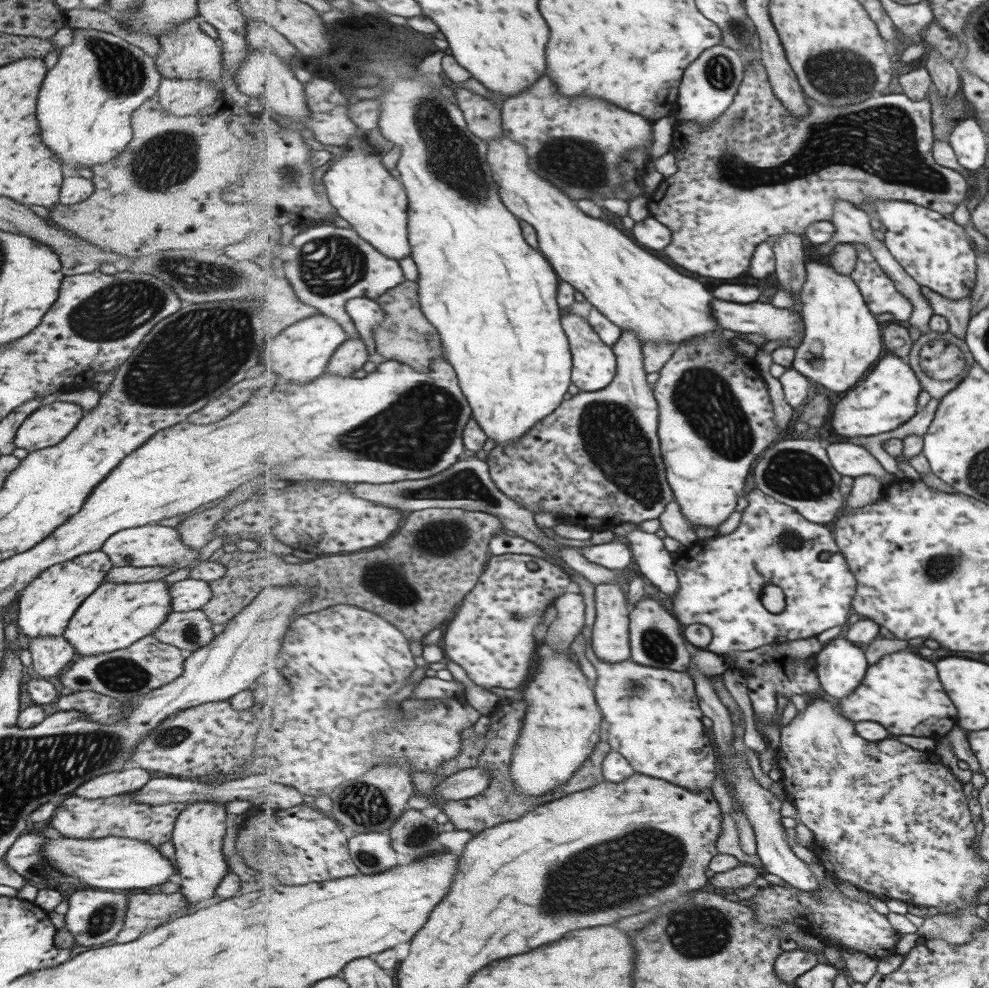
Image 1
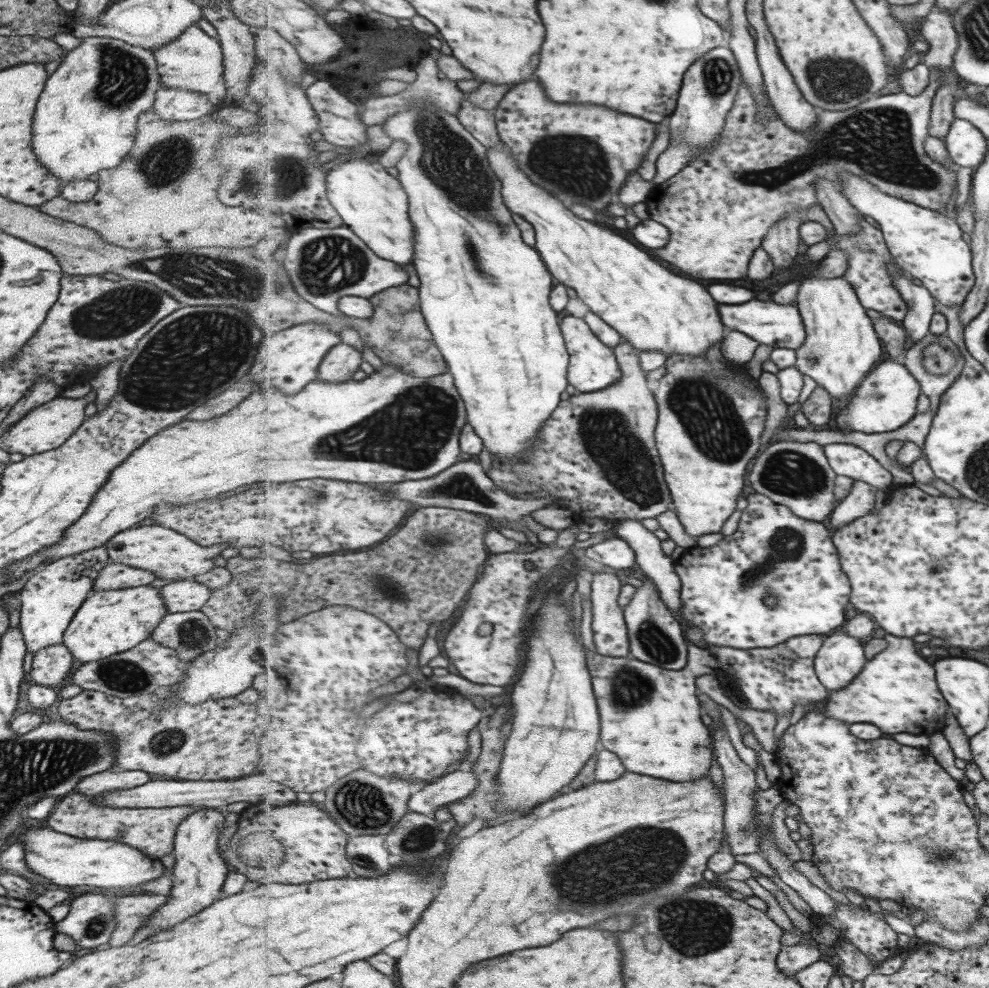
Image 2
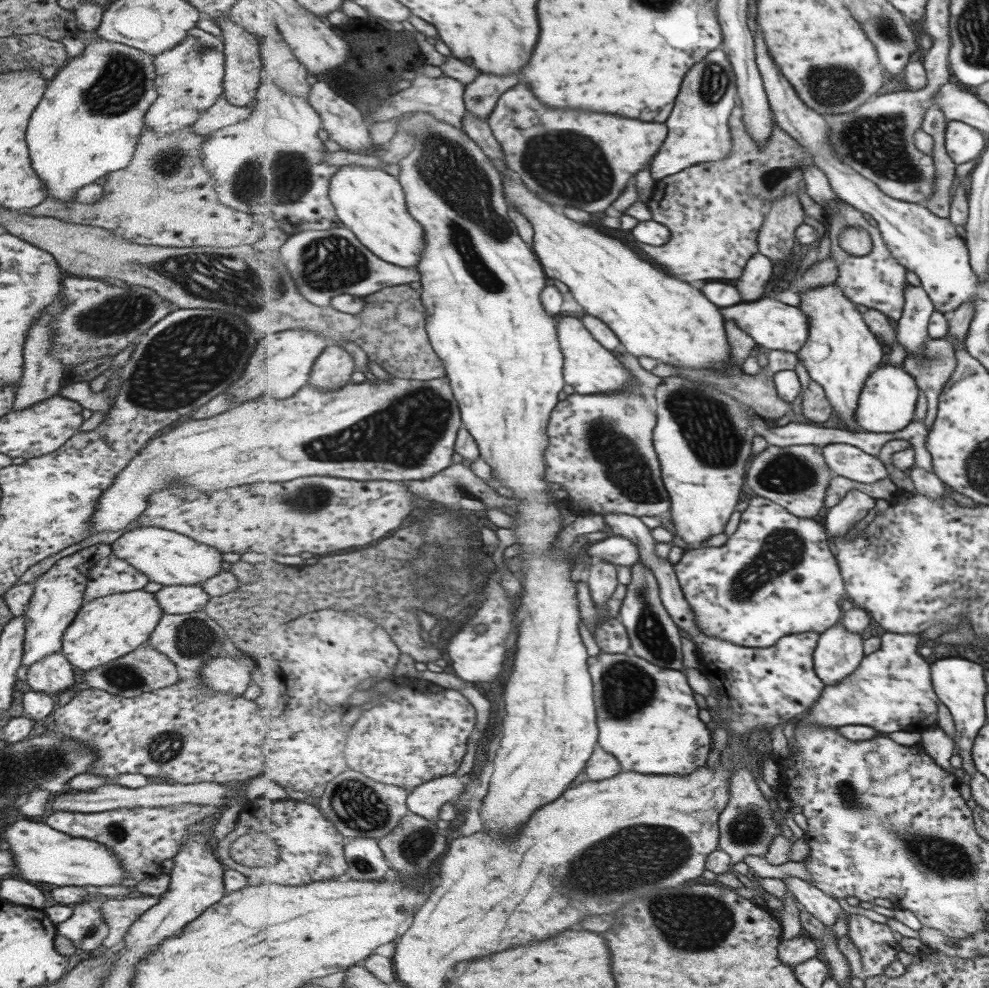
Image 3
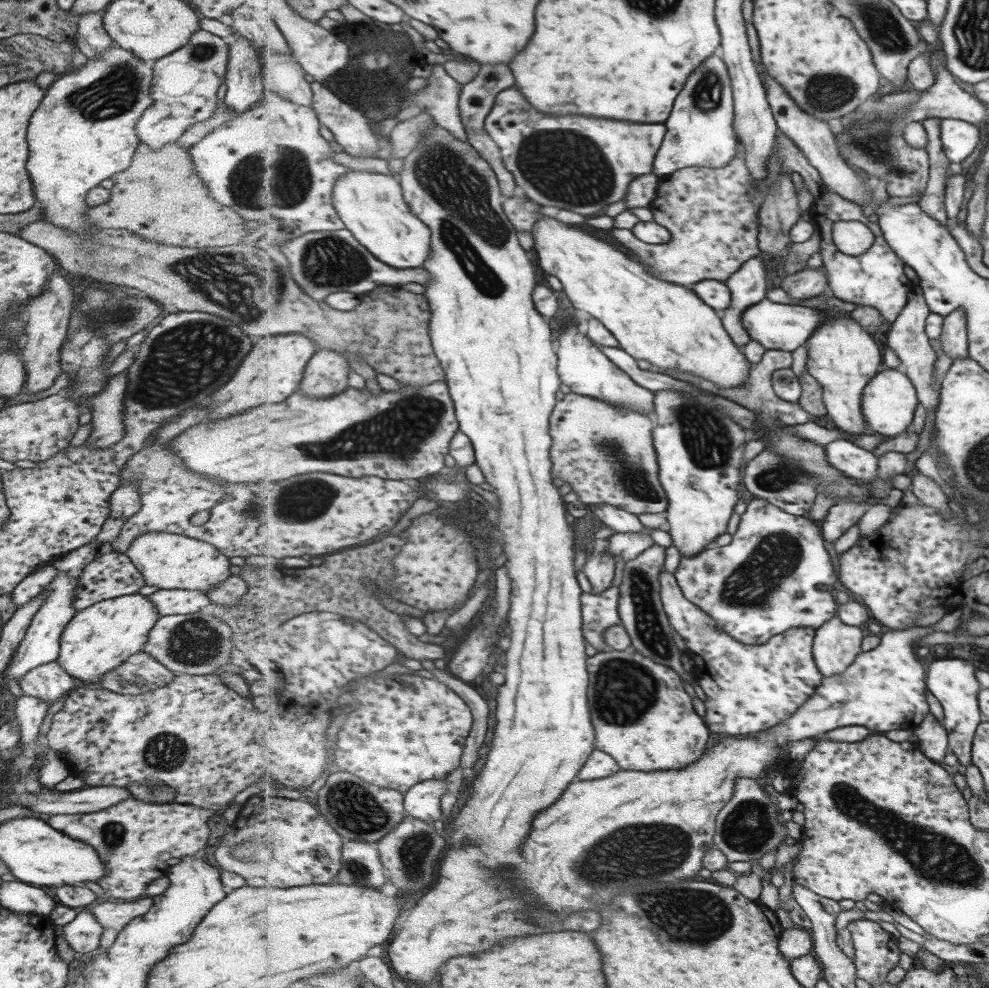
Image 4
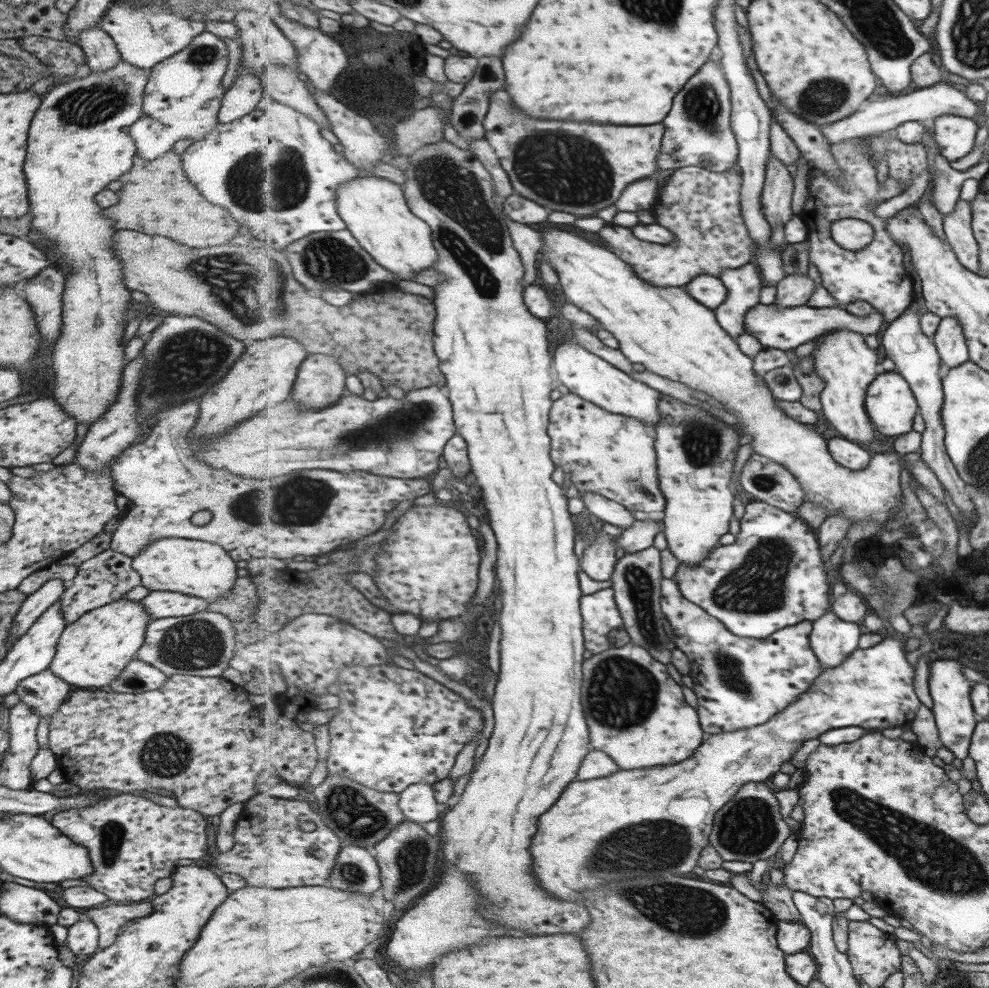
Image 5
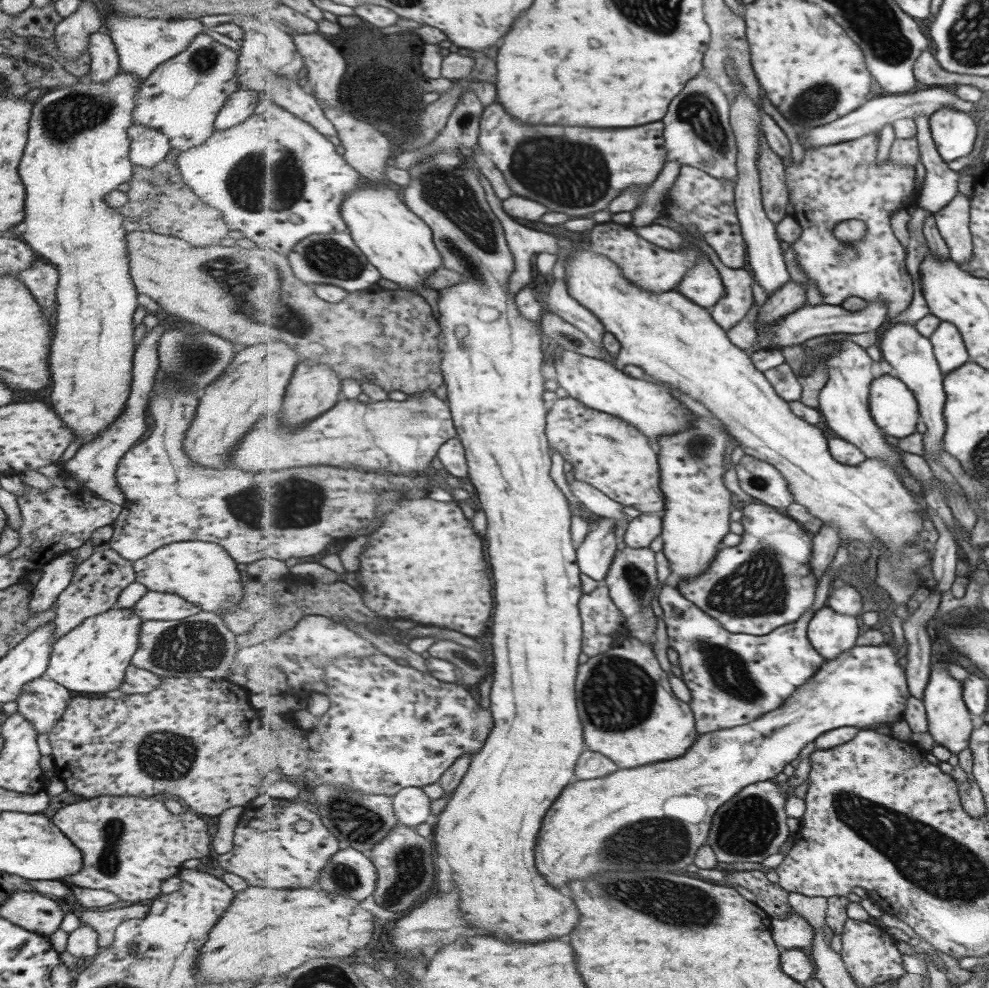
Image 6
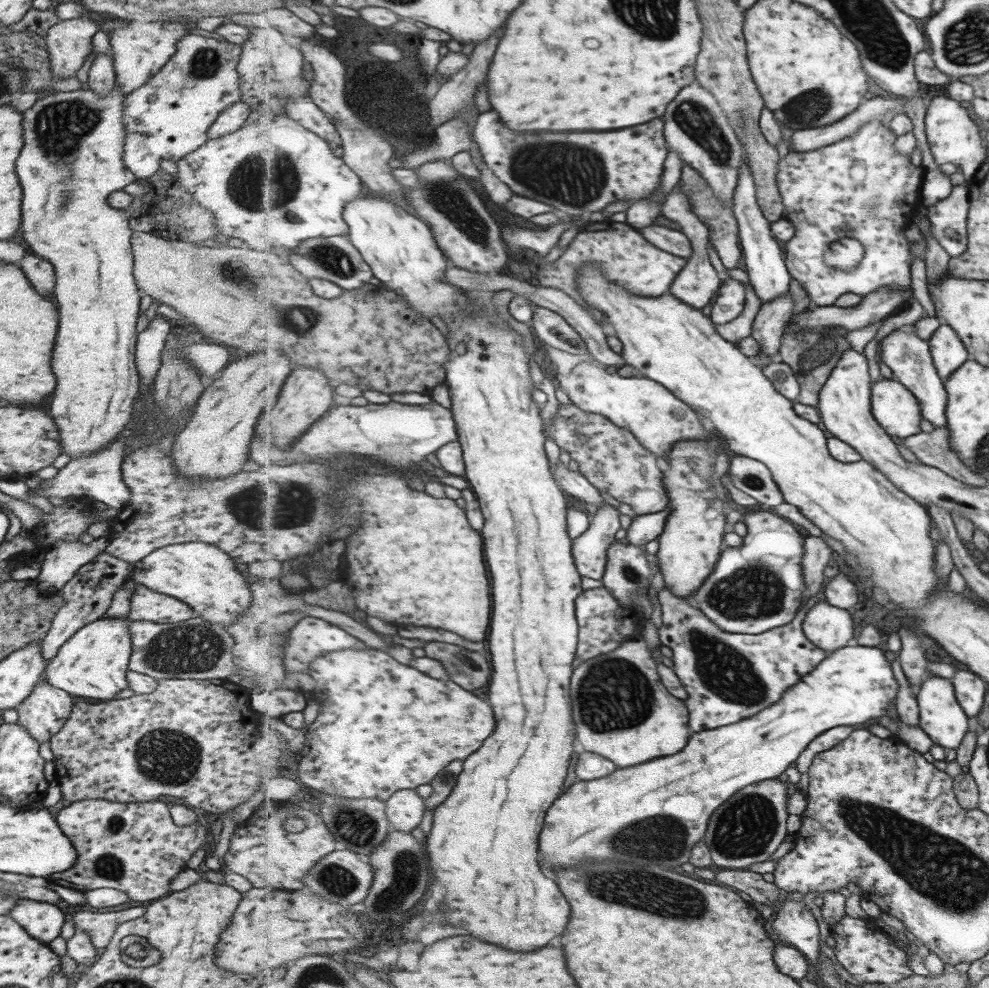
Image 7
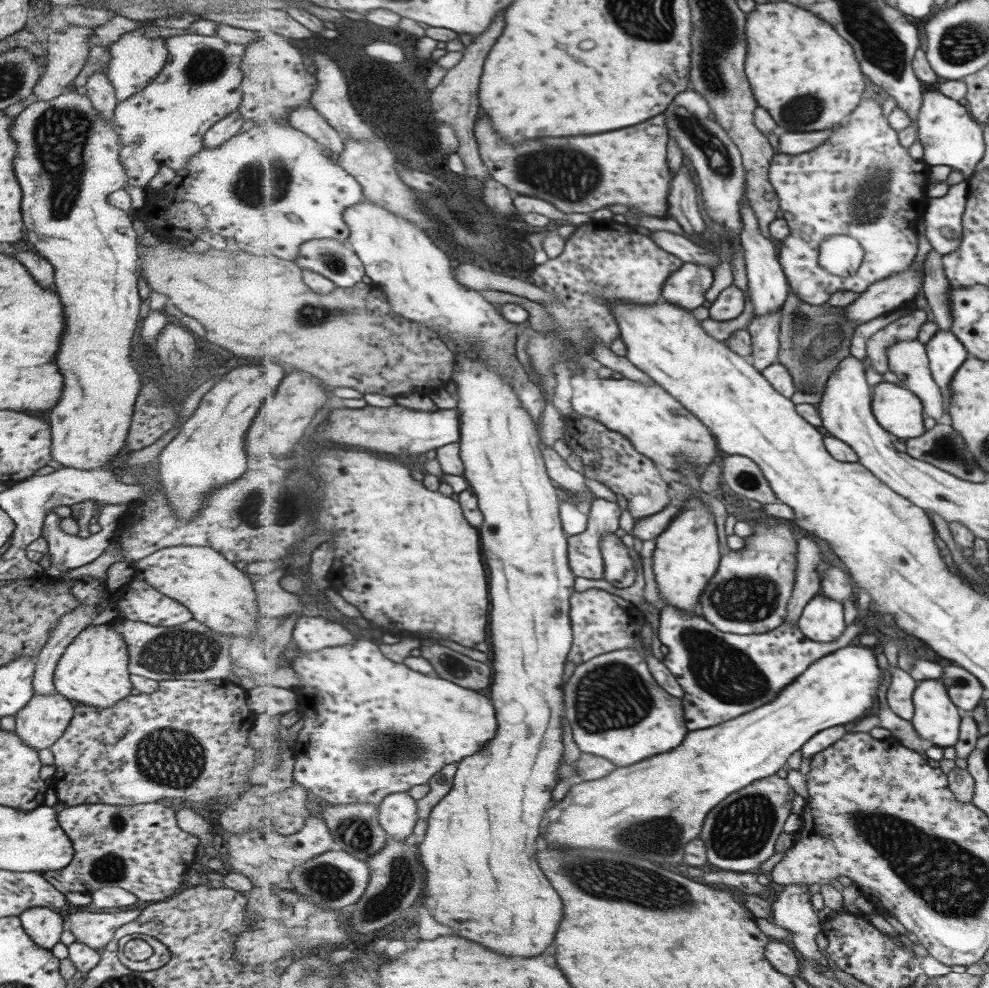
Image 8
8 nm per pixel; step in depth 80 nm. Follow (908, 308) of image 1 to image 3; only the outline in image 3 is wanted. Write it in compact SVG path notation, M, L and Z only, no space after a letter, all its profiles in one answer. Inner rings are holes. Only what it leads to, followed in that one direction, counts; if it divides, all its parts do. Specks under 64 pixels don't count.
M843 200L842 202L838 202L838 206L836 207L840 212L837 216L824 210L824 217L830 225L830 257L833 258L833 262L837 262L837 266L839 266L839 279L837 279L837 283L839 283L839 286L846 292L847 298L853 300L853 304L863 305L868 309L883 312L887 317L898 322L903 317L903 312L906 308L908 269L893 257L891 250L888 248L886 242L883 241L882 232L879 230L879 227L873 226L873 224L865 218L863 212ZM845 225L864 228L871 234L874 246L870 254L866 256L853 256L853 254L845 252L845 250L840 247L839 234Z

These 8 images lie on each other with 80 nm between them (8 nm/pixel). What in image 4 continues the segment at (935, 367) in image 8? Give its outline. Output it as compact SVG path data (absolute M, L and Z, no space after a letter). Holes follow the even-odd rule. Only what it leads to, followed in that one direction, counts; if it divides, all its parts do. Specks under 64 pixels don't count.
M963 310L951 312L943 317L942 332L937 339L941 343L941 350L944 350L951 360L968 356L966 318L963 316Z

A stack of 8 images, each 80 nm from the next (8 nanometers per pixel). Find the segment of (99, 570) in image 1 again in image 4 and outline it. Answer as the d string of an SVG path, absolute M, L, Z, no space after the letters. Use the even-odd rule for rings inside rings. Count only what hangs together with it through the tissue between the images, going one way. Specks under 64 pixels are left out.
M93 541L93 543L83 544L79 548L66 552L52 560L51 565L57 570L56 576L42 588L42 591L46 592L44 601L31 617L31 622L25 631L24 637L19 641L11 662L4 670L4 676L2 676L4 682L13 680L13 678L19 680L25 672L29 672L32 668L56 660L59 652L61 631L69 620L73 618L73 615L76 614L72 600L83 567L99 558L102 554L107 554L111 551L112 545L109 542L97 543Z

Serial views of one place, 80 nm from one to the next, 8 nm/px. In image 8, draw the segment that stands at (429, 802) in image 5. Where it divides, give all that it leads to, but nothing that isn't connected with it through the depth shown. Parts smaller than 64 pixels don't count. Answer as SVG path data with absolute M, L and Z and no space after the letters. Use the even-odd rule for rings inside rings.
M396 792L380 804L381 824L391 837L409 838L418 819L418 800L409 792Z

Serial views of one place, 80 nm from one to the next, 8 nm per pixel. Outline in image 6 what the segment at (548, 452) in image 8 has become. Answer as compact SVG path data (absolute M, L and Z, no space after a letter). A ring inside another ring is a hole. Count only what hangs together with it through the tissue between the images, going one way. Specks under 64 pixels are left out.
M574 477L572 484L569 486L572 494L579 502L584 504L588 511L598 515L599 518L615 519L619 523L626 520L630 521L625 514L625 510L623 510L624 504L613 500L588 482L576 480Z

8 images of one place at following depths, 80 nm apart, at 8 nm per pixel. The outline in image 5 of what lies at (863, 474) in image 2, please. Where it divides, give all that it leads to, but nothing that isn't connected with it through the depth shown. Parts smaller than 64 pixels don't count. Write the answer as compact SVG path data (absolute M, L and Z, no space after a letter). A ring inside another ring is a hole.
M843 436L829 439L828 448L839 464L853 471L869 468L874 455L865 446Z

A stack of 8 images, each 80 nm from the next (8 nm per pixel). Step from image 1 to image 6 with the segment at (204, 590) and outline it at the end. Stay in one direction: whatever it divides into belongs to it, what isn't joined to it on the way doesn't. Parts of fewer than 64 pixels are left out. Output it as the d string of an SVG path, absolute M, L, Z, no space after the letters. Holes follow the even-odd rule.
M147 591L132 606L131 610L142 621L183 620L183 617L197 614L199 606L183 600L176 594Z

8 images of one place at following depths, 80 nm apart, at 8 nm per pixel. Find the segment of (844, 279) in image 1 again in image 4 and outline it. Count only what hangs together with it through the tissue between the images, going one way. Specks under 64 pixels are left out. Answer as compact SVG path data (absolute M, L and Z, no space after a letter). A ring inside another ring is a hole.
M819 308L831 315L806 344L808 360L807 373L811 374L824 388L824 401L828 416L839 430L862 435L871 432L863 414L862 398L866 386L882 370L881 348L873 335L853 316L851 312L835 308Z

